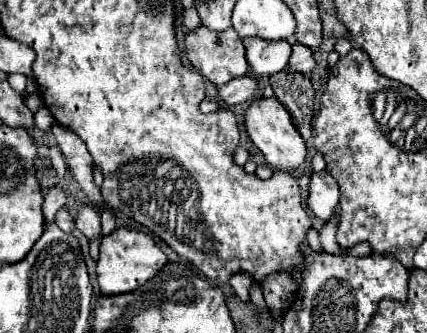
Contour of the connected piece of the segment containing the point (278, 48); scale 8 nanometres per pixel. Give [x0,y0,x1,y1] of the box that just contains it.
[243,37,291,75]

